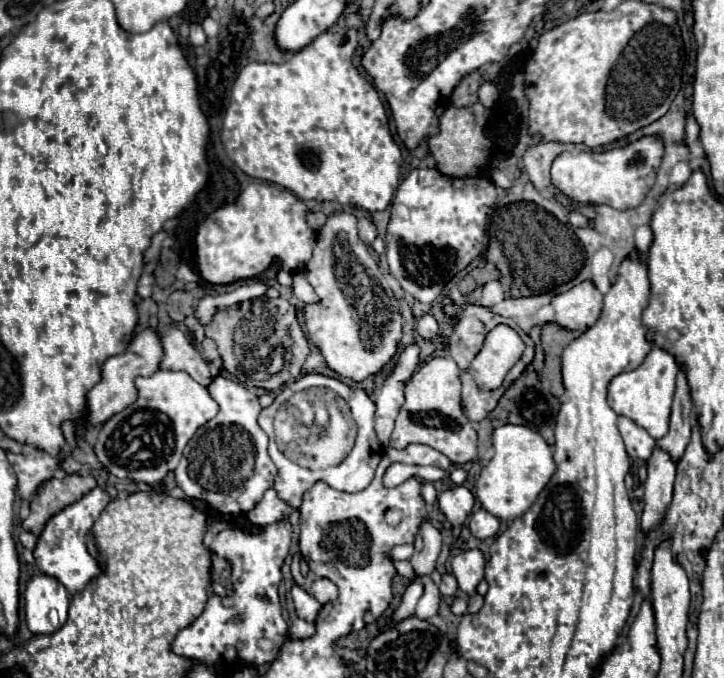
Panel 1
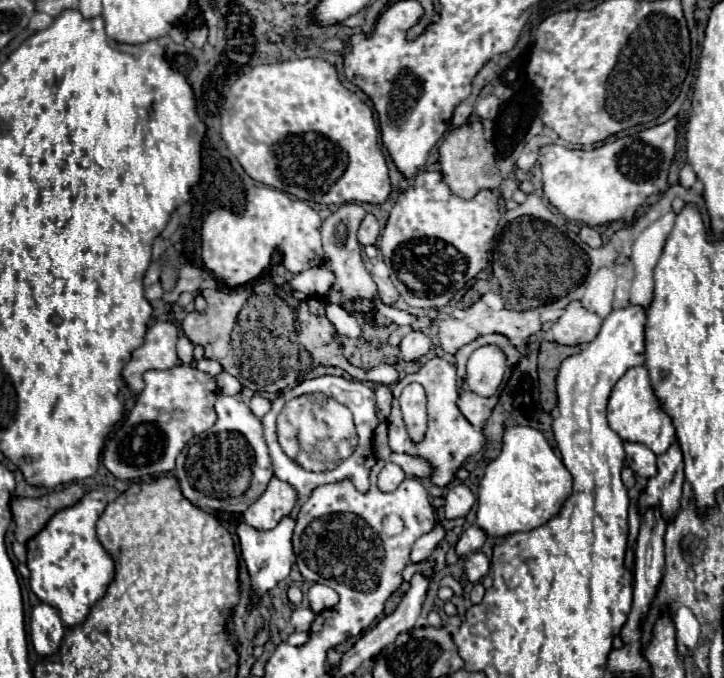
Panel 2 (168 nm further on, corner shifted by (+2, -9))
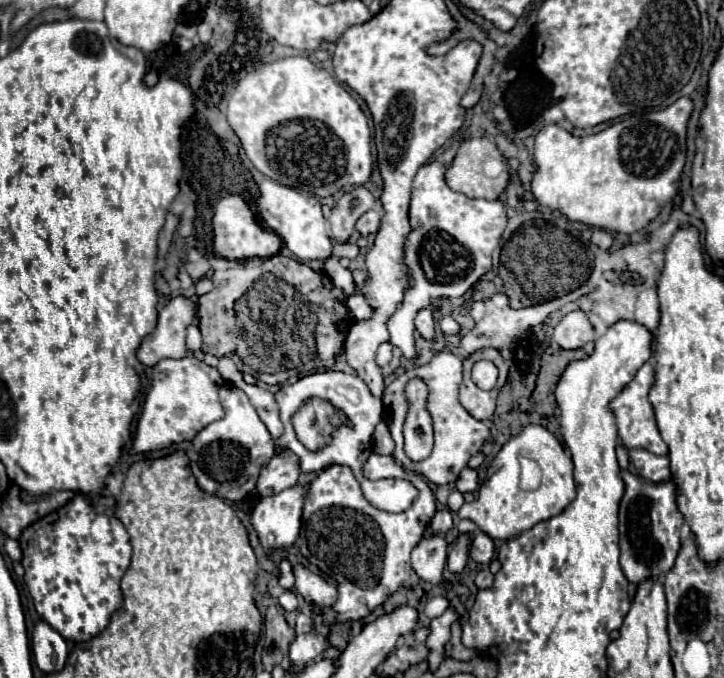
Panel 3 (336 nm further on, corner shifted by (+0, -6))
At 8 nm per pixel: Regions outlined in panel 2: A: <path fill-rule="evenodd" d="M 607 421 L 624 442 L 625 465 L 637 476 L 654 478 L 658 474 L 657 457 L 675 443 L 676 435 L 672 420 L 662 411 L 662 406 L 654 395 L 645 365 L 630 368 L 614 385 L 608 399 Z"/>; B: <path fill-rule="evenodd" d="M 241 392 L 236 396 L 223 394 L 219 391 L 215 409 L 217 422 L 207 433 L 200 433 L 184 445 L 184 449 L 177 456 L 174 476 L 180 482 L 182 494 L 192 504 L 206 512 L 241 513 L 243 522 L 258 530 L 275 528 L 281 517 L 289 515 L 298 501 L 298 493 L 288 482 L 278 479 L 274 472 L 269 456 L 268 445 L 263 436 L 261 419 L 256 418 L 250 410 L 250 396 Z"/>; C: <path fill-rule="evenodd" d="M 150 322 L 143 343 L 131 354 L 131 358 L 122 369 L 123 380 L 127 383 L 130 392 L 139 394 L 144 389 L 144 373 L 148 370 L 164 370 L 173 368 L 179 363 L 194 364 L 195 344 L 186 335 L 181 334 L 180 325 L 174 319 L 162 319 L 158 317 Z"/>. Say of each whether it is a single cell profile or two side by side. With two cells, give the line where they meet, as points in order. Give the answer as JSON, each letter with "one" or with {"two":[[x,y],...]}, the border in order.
{"A":{"two":[[624,443],[626,441],[643,443],[657,456]]},"B":{"two":[[274,475],[268,481],[263,491],[243,513]]},"C":{"two":[[180,333],[176,340],[176,354],[179,362]]}}

